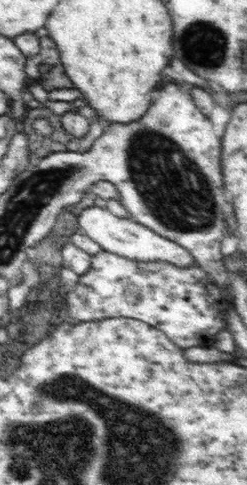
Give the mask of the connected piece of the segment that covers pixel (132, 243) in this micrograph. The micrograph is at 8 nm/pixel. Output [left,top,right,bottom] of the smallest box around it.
[77,206,197,268]

